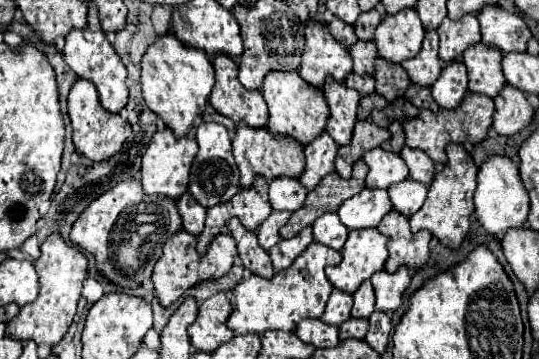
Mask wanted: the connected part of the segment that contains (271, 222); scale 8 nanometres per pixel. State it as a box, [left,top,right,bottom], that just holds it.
[257,211,291,251]

